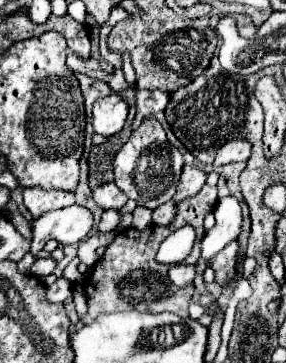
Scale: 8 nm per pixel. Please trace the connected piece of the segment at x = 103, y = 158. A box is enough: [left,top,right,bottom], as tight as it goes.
[88,108,136,190]

